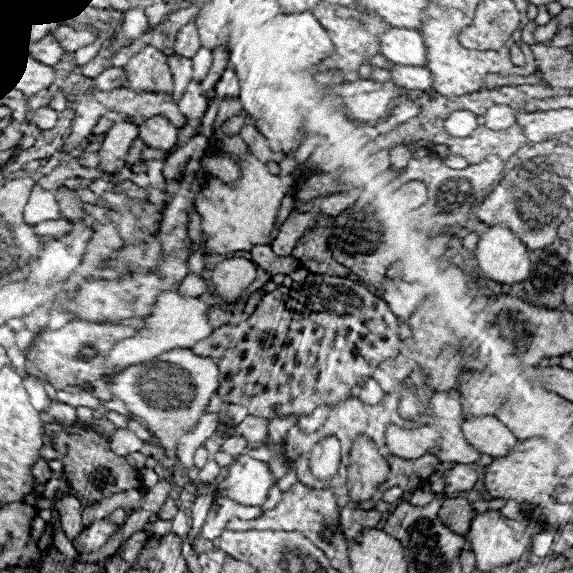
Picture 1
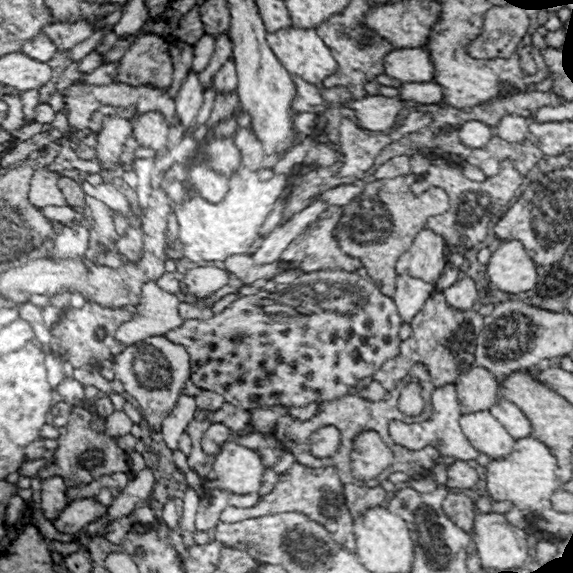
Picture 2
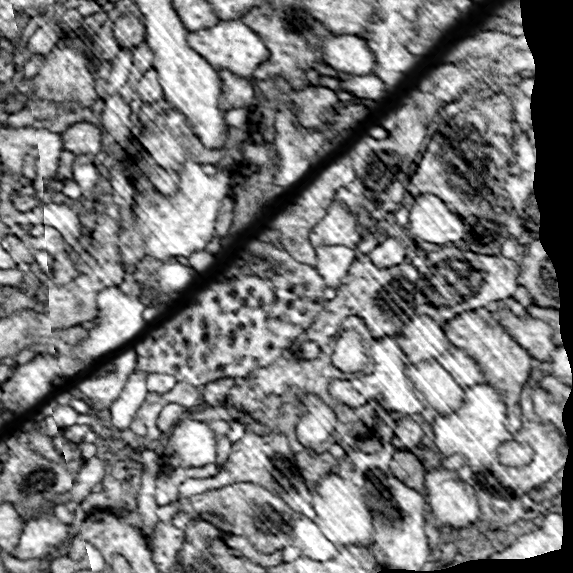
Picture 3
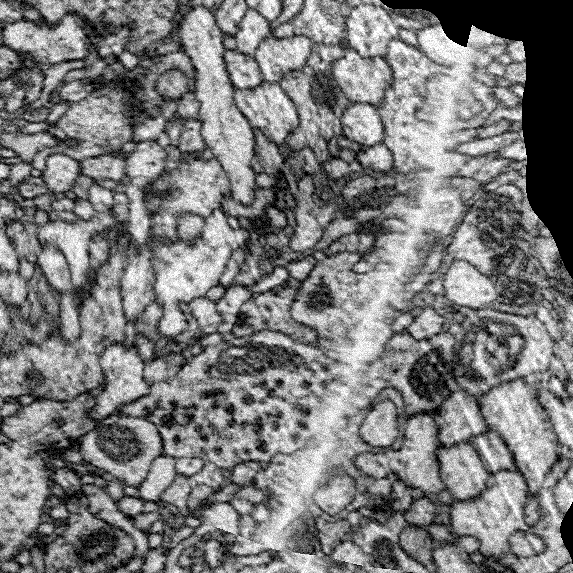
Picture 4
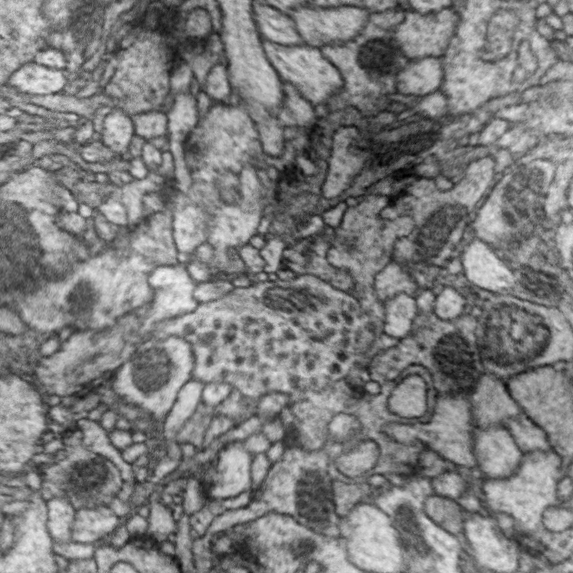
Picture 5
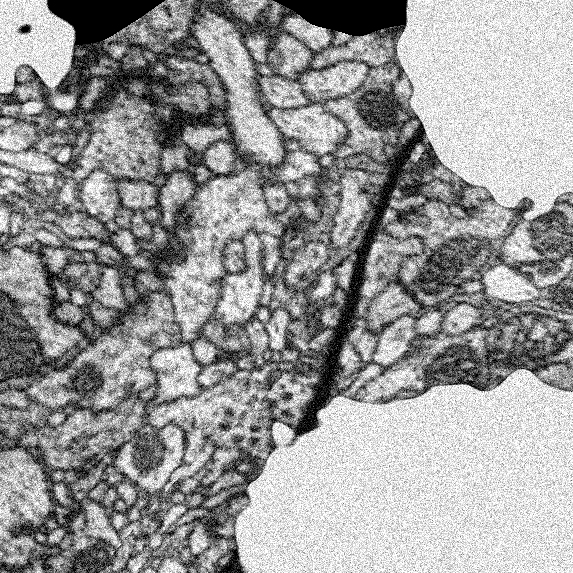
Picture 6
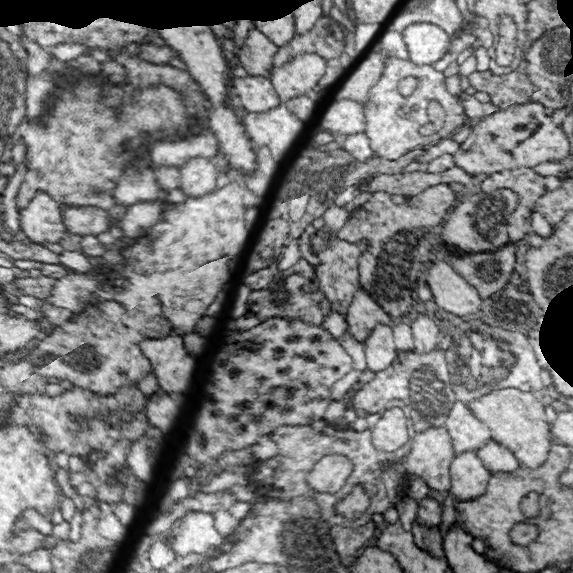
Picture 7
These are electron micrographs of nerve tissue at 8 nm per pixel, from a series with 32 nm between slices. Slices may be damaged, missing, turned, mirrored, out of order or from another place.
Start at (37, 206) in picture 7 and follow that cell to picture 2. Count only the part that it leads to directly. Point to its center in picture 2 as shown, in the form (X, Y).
(113, 137)

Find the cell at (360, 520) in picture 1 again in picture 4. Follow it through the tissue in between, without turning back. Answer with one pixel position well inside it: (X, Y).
(329, 534)

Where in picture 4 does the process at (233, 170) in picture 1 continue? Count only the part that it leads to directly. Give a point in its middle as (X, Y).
(190, 227)

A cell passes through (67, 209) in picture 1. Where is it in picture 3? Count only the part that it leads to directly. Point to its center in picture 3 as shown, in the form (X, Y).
(20, 249)

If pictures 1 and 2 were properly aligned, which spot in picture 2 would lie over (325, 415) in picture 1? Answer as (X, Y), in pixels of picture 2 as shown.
(321, 408)

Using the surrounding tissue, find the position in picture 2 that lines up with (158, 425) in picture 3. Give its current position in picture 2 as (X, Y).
(203, 446)

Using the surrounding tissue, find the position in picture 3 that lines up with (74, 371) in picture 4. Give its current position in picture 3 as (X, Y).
(67, 304)

